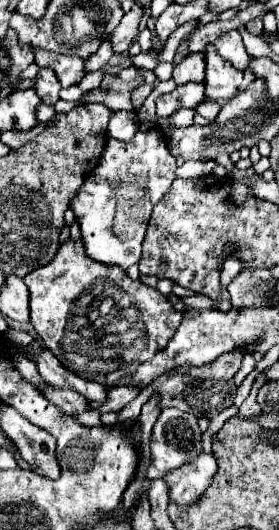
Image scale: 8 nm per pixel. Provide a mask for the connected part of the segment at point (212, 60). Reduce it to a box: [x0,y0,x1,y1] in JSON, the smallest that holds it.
[206,44,242,100]

